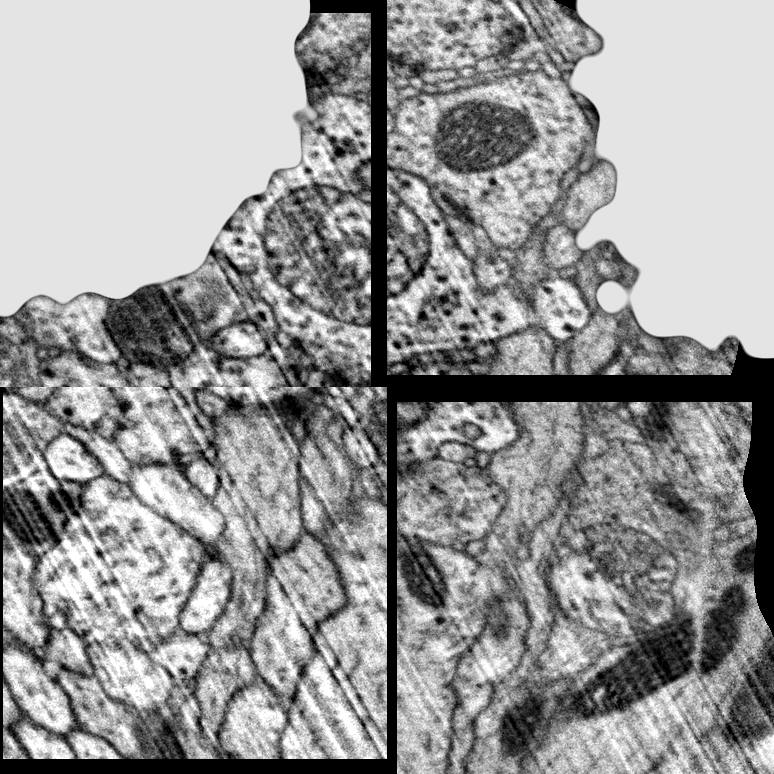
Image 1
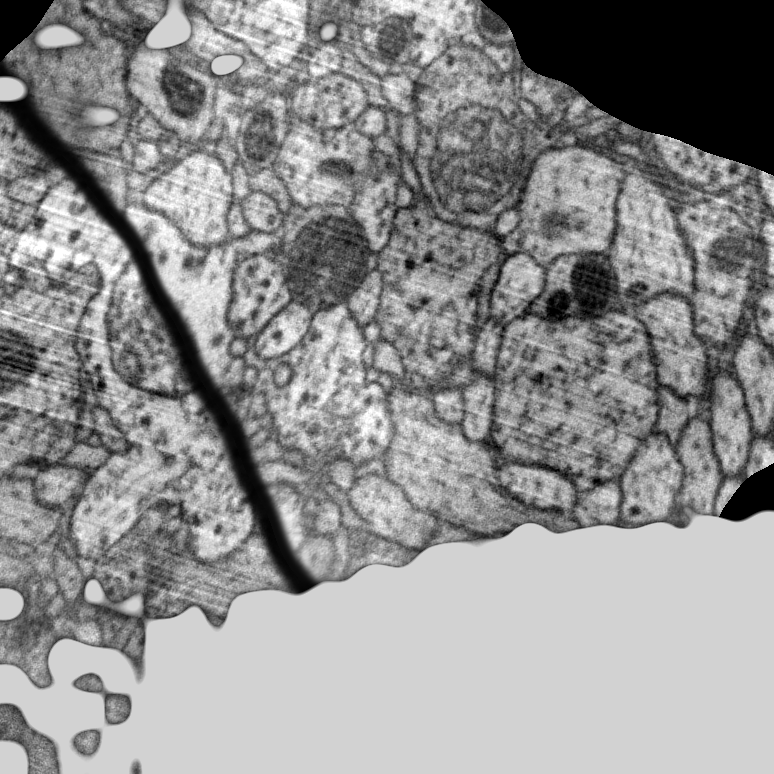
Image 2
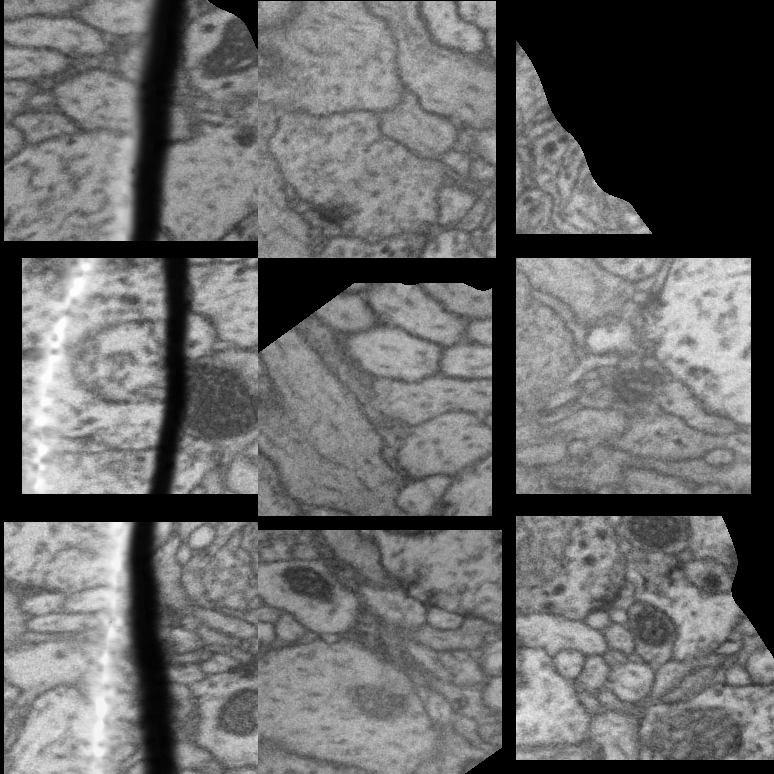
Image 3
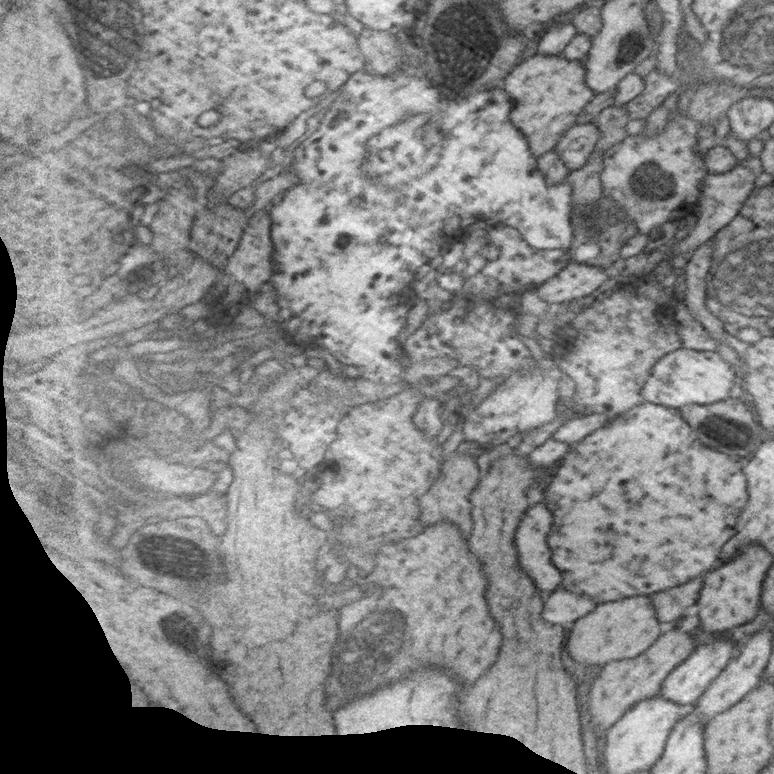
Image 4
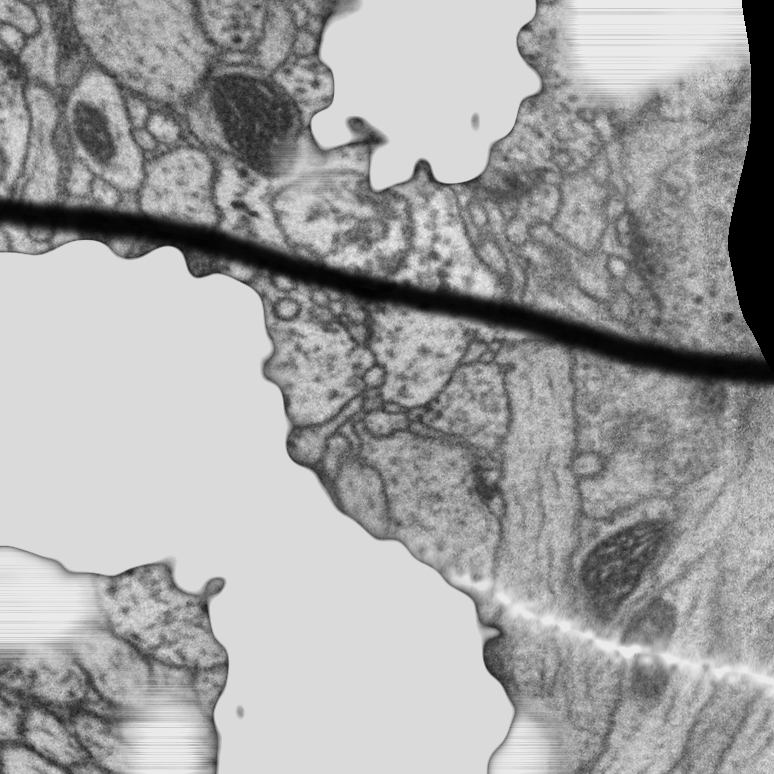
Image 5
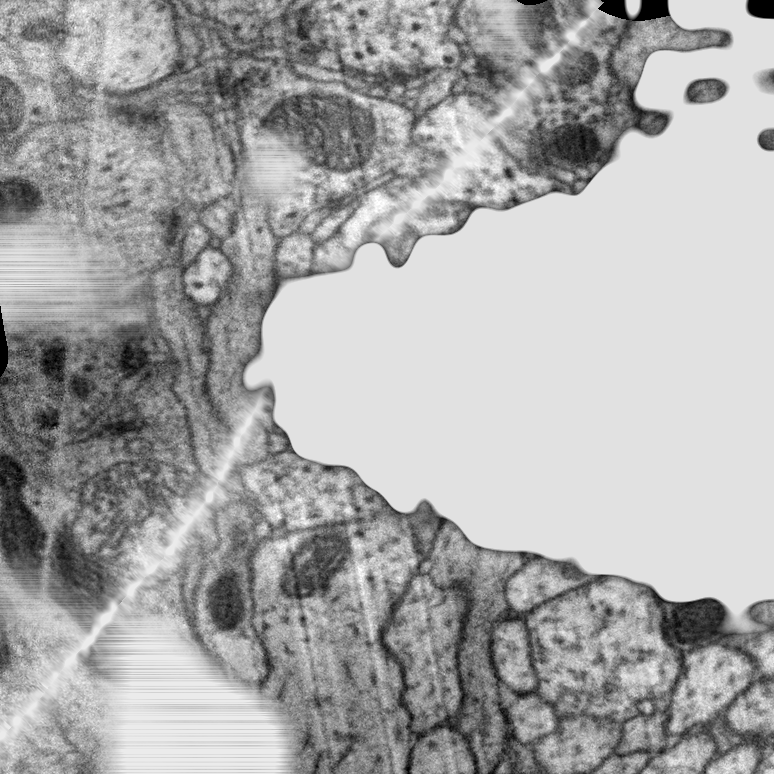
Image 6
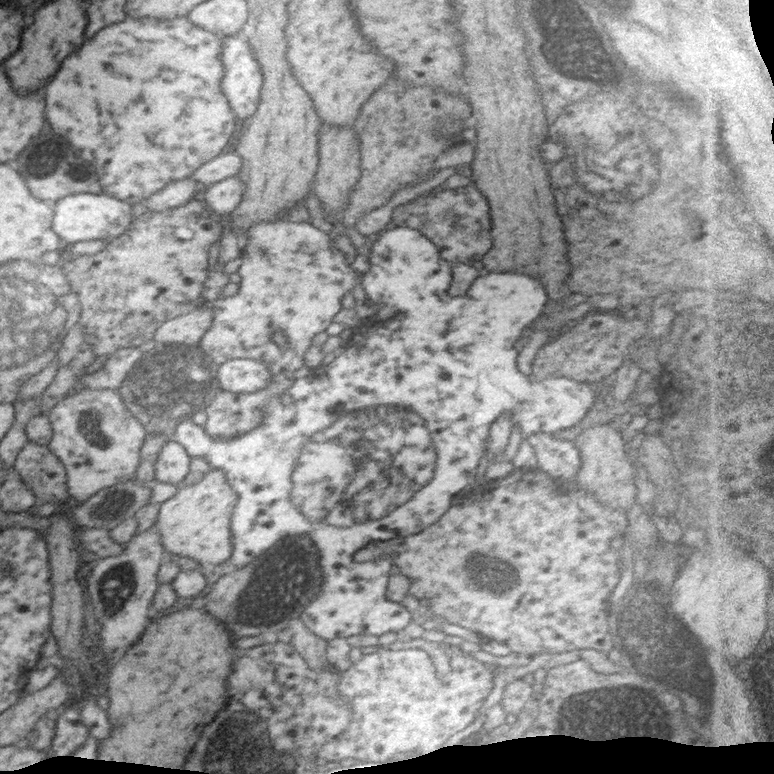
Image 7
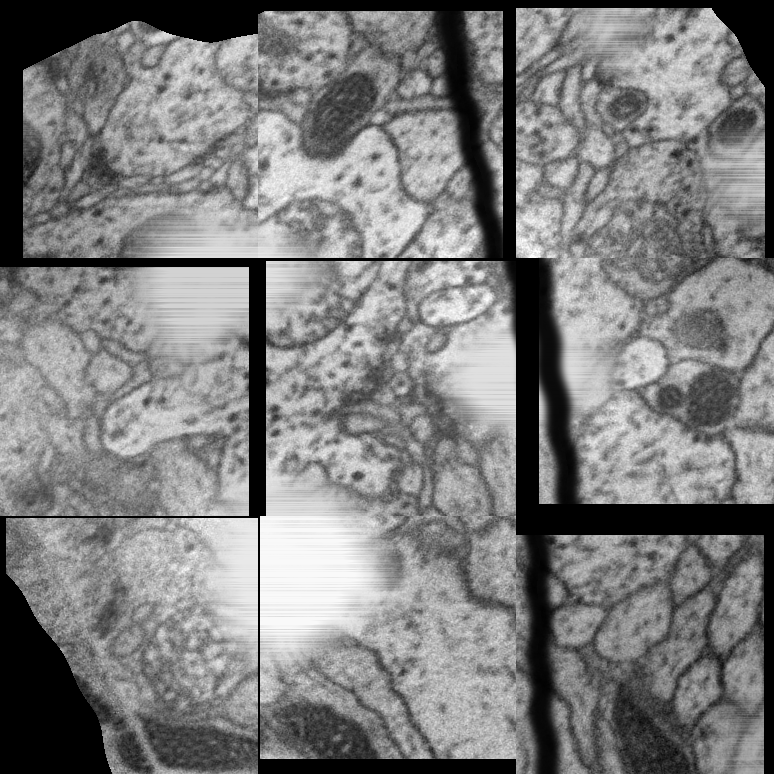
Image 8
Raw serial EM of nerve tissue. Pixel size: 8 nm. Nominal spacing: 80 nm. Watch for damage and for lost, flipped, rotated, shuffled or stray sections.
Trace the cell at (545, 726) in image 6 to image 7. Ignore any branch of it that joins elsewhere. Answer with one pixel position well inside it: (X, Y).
(225, 14)

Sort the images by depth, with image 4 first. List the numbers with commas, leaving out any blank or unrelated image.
4, 3, 5, 7, 2, 8, 1, 6

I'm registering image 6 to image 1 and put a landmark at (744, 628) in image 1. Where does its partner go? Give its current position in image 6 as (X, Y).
(3, 541)

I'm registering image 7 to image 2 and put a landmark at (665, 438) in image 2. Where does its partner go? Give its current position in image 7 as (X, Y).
(123, 9)

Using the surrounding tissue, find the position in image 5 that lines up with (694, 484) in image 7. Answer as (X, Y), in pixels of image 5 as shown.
(673, 166)

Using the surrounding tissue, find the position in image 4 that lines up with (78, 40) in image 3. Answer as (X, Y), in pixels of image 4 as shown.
(758, 643)

